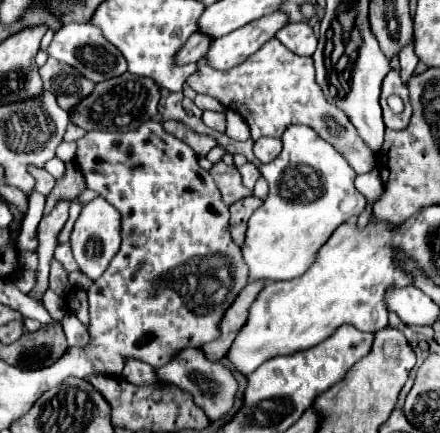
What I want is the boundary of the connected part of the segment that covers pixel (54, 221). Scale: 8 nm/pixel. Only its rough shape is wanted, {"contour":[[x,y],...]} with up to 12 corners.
{"contour":[[59,201],[39,223],[37,283],[29,297],[43,301],[49,261],[71,201]]}

